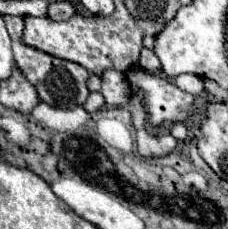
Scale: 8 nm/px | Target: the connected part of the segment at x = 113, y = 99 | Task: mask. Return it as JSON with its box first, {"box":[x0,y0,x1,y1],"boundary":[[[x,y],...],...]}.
{"box":[102,68,130,106],"boundary":[[[114,68],[102,72],[102,96],[108,106],[126,106],[130,100],[130,84],[126,76]]]}

